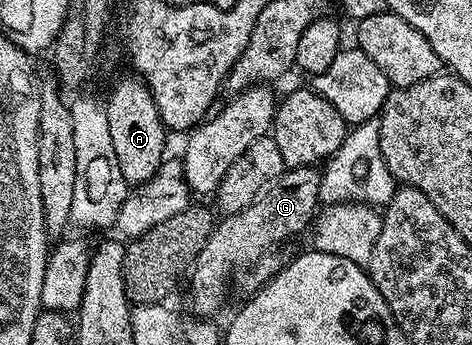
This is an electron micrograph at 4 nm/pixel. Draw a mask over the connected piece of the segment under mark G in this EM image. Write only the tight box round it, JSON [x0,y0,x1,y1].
[188,167,321,317]

